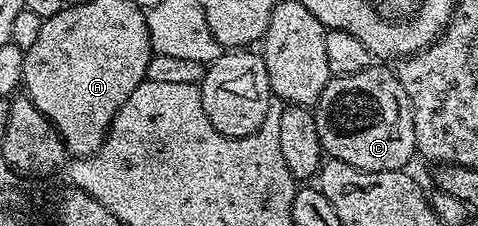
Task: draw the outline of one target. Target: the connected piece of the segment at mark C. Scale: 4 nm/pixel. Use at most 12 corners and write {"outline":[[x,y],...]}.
{"outline":[[395,70],[331,76],[312,106],[323,154],[369,173],[416,157]]}

